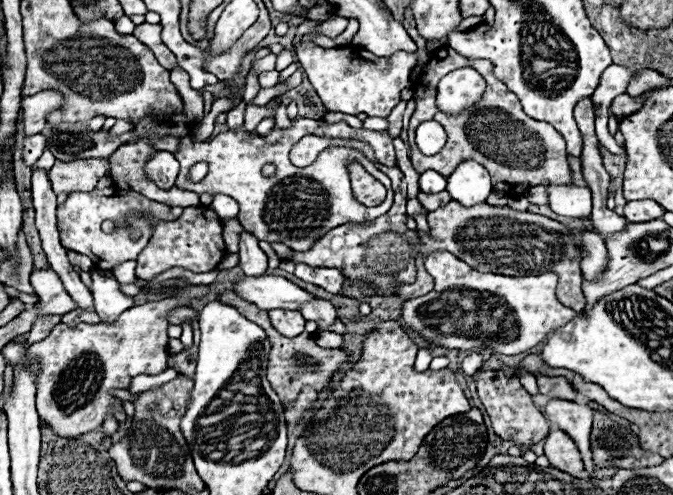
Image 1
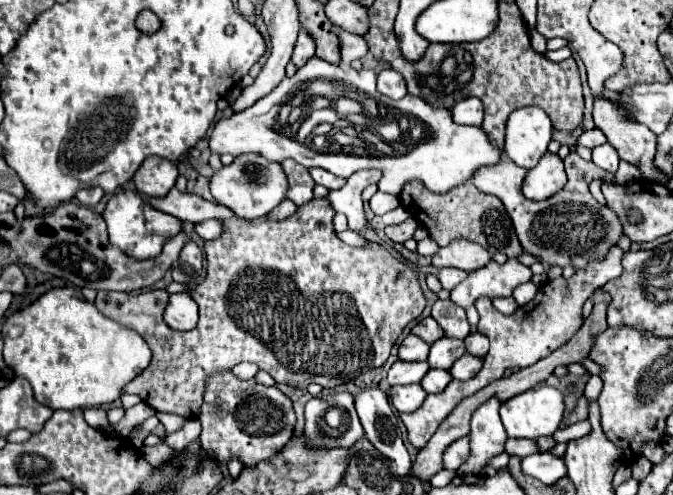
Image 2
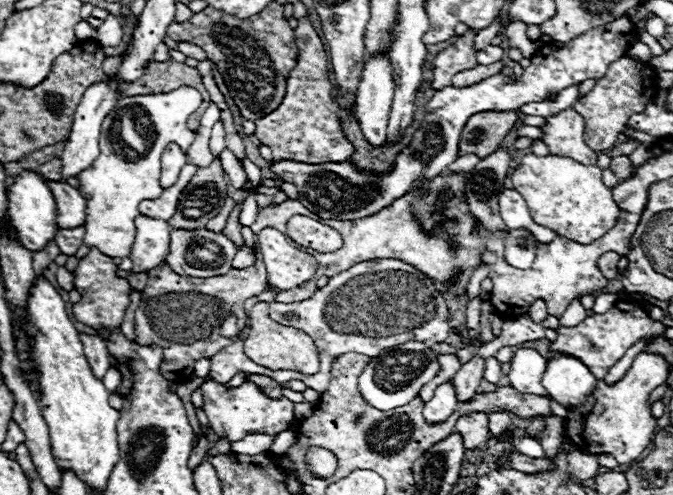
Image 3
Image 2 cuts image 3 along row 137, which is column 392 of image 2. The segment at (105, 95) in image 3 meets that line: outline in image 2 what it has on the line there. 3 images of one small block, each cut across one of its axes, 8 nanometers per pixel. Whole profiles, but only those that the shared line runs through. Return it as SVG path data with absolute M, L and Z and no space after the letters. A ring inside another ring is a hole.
M392 68L388 70L382 70L378 74L378 92L392 98L392 100L400 100L406 96L406 84L404 84L404 78L394 72Z

